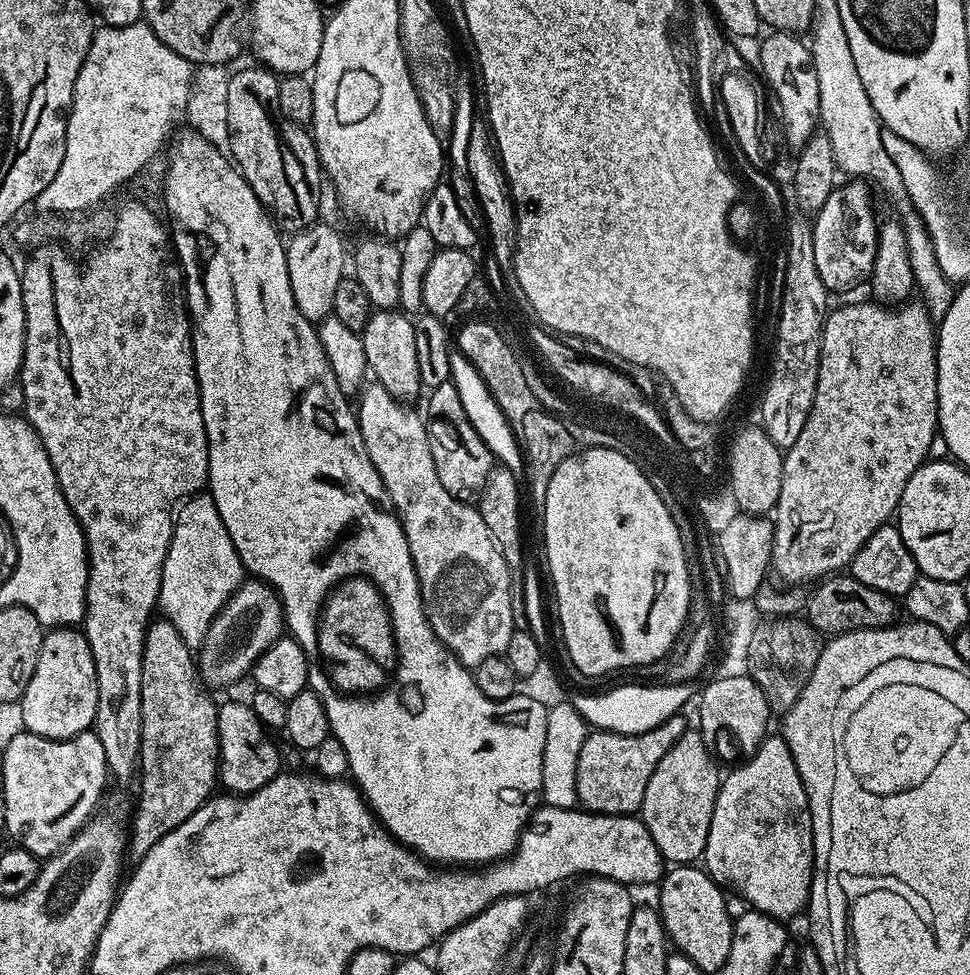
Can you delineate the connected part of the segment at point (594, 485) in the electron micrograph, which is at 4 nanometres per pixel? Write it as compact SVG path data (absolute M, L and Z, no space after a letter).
M585 447L579 454L565 458L562 466L554 470L550 478L550 486L546 486L546 498L542 501L544 508L544 552L548 555L548 572L550 588L558 602L558 614L562 622L562 634L566 642L566 650L573 659L574 666L582 673L593 678L604 676L607 672L616 672L619 668L632 668L655 664L665 658L677 640L685 631L692 608L692 577L688 574L688 559L684 553L684 543L680 537L678 526L674 526L674 518L667 512L662 498L655 493L654 486L647 481L646 474L628 457L614 449L604 447Z

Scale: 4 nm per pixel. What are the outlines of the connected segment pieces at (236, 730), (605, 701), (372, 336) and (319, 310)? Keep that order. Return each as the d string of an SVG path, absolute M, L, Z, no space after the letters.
M232 700L229 704L221 703L219 705L216 717L218 718L218 738L220 739L220 774L219 783L224 784L229 793L247 794L258 790L262 786L266 786L266 782L270 782L278 775L281 775L280 768L280 752L276 749L276 744L271 740L269 729L265 728L258 717L254 714L251 703L244 702L239 704L238 701Z
M695 683L669 684L628 684L612 690L597 692L578 692L570 702L587 723L596 730L614 733L645 733L654 726L677 715L684 704L695 699L698 688Z
M376 310L364 323L362 333L368 370L374 377L375 383L381 384L386 390L390 390L394 399L405 402L412 402L412 399L419 392L422 392L415 330L415 323L403 311Z
M317 222L299 229L286 244L290 290L294 290L294 302L307 320L319 322L332 315L334 293L338 282L345 279L344 240L328 224Z

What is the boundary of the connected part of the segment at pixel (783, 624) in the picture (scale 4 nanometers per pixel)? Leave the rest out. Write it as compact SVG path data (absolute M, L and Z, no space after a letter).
M799 615L768 618L758 624L750 643L747 675L752 677L752 681L762 690L762 694L766 694L766 702L773 713L783 714L792 709L794 702L802 694L806 682L810 682L814 666L818 666L821 647L821 633L817 632L816 627L809 624L807 619Z

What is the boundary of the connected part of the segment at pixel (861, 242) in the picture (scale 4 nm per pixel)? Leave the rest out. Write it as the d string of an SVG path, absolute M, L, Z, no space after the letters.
M862 180L847 182L830 194L813 221L816 267L822 282L833 293L852 290L861 283L863 285L872 275L877 252L879 225L872 210L870 186Z

